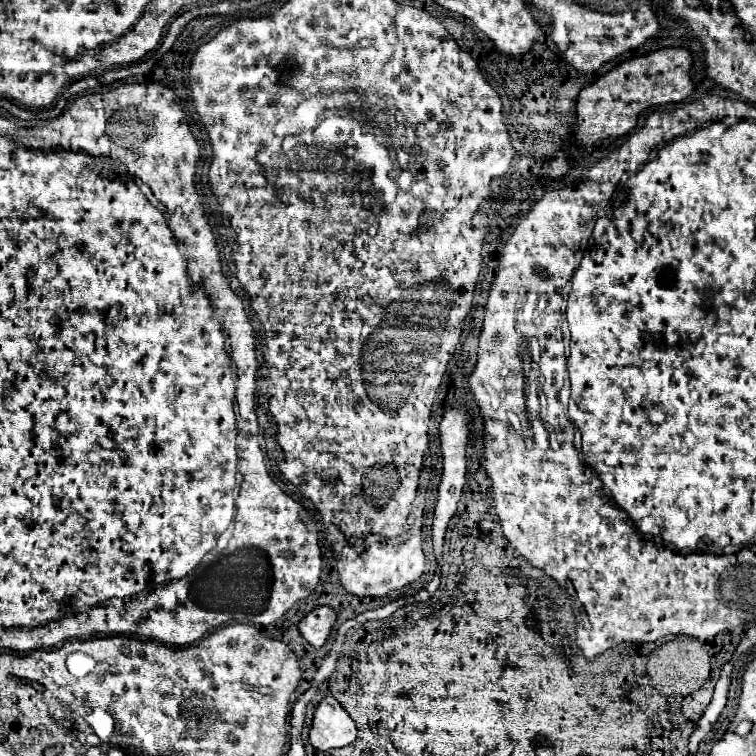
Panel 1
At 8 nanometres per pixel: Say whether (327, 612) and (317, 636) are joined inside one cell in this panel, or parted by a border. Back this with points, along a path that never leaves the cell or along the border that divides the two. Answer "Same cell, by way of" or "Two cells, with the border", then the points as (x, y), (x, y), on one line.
Same cell, by way of (320, 635)

